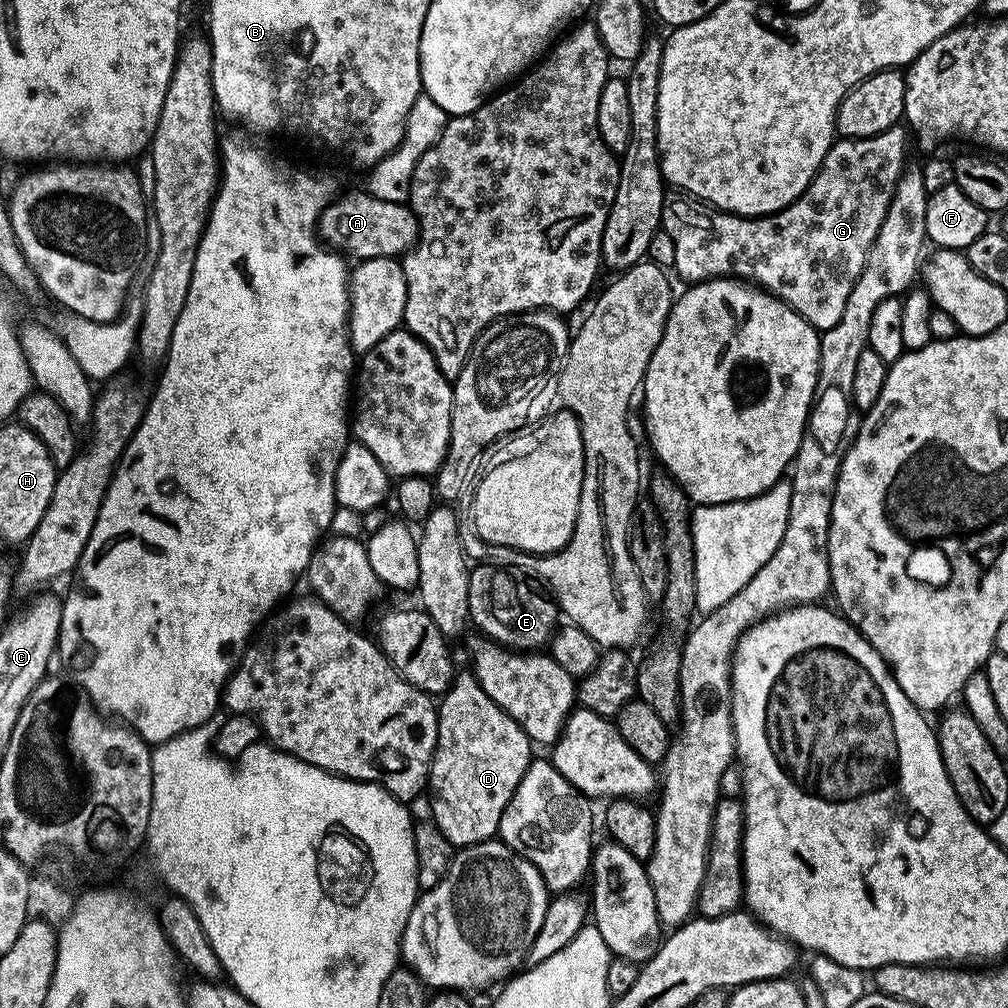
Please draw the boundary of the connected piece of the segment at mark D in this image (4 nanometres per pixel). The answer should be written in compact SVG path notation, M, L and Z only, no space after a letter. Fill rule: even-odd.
M471 671L457 675L451 688L443 693L438 704L436 718L436 749L432 755L432 769L428 772L427 791L432 791L431 819L446 834L453 846L481 844L483 840L491 840L499 833L500 819L518 786L522 782L522 774L534 759L533 741L522 730L522 726L508 716L482 690Z

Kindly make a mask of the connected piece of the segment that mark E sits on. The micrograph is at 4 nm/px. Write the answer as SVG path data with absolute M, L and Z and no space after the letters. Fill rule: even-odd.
M477 563L468 573L468 614L473 625L477 624L479 631L490 640L525 654L535 653L549 643L552 633L558 627L558 605L549 595L543 596L536 588L527 584L527 579L515 580L513 573L507 567L499 564Z

